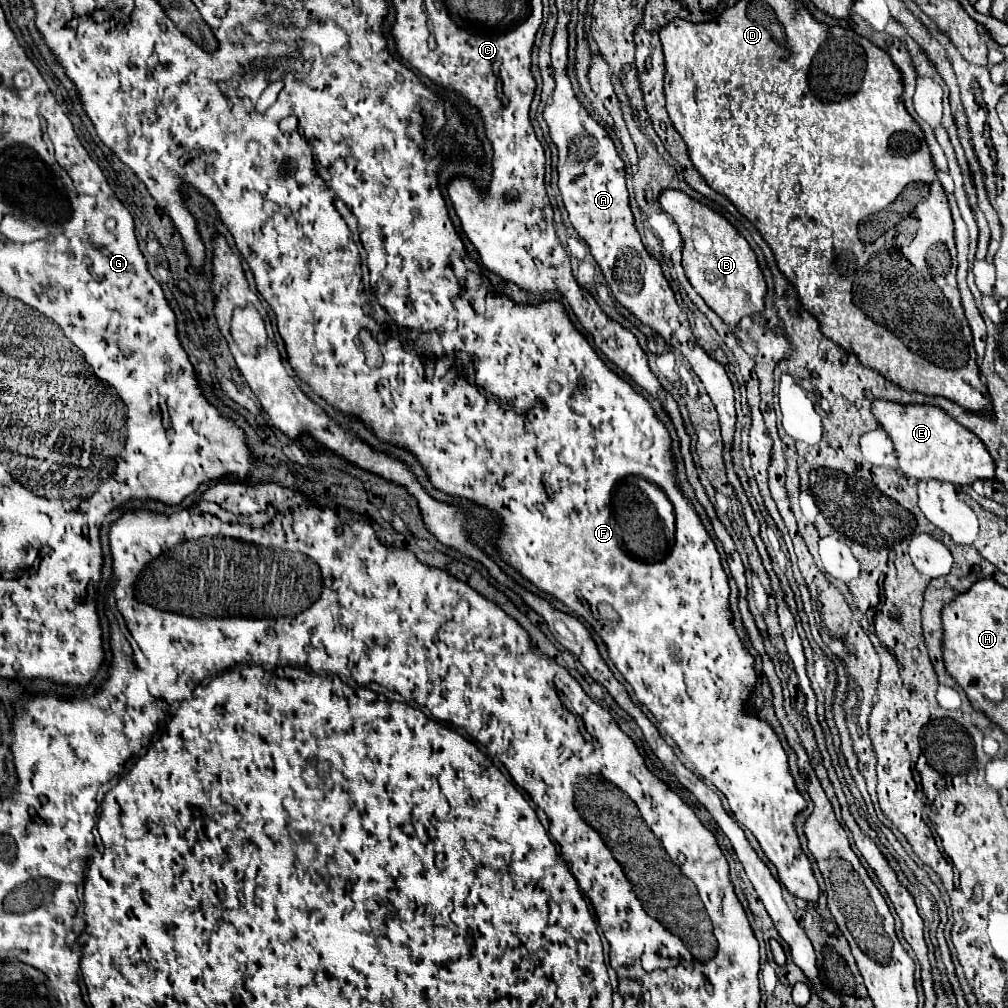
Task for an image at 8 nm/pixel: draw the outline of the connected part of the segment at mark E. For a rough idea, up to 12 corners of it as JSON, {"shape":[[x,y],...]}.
{"shape":[[873,401],[899,469],[955,487],[995,477],[985,445],[943,409]]}

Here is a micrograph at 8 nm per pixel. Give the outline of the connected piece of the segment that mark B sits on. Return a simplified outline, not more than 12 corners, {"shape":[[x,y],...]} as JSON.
{"shape":[[679,189],[659,205],[679,227],[685,275],[731,327],[767,285],[723,215]]}

